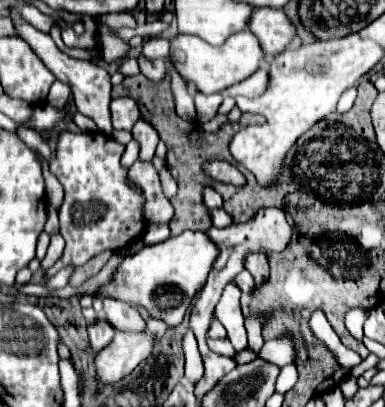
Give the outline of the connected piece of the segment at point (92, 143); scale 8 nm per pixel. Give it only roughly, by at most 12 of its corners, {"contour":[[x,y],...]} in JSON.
{"contour":[[60,132],[62,258],[44,272],[124,250],[146,228],[124,144]]}

